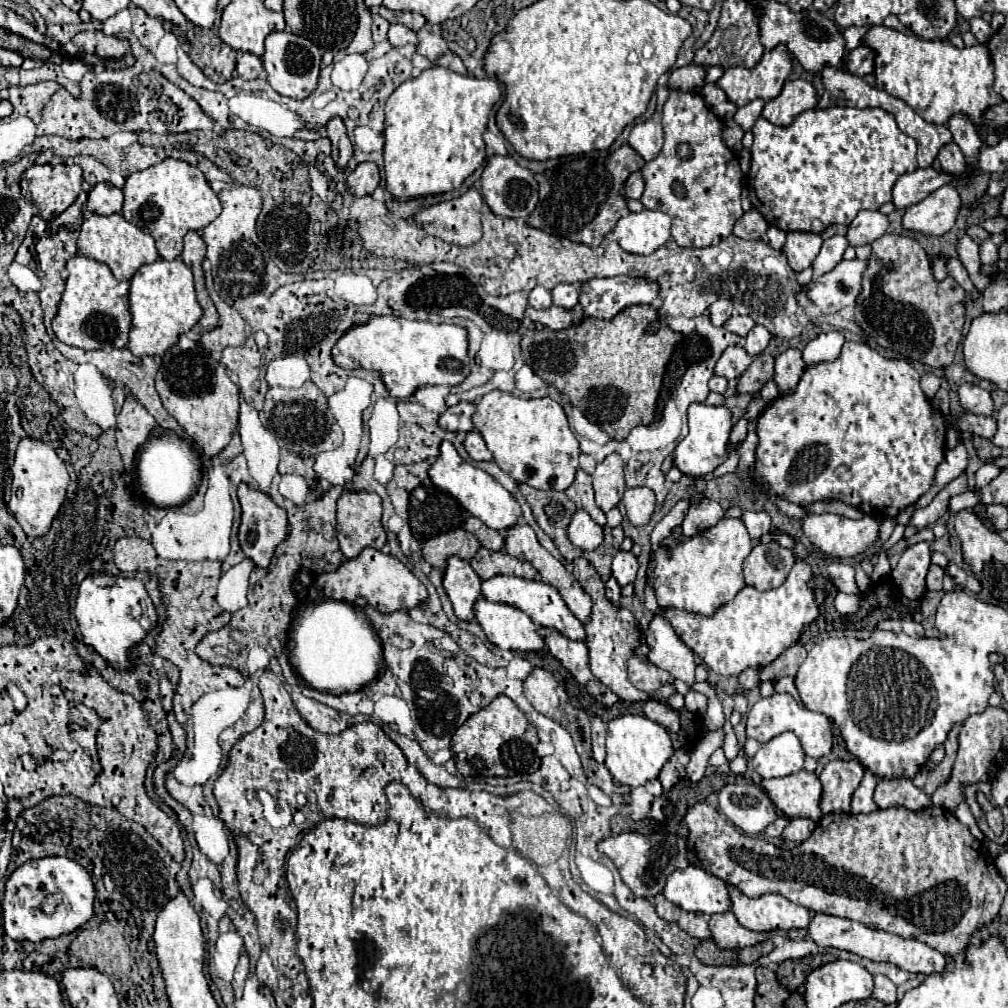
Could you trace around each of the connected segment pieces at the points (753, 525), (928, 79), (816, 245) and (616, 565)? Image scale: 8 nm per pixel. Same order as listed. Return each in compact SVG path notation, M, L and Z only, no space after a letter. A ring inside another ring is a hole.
M745 511L741 515L741 521L743 525L747 527L749 531L749 537L753 543L757 543L761 539L761 535L769 533L771 531L771 517L765 513L765 511L759 511L759 513L753 513L753 511Z
M885 25L869 27L863 43L875 51L877 87L903 99L917 115L929 123L947 125L953 113L965 113L983 133L981 113L1003 99L993 91L993 61L985 45L957 49L947 41L927 41L911 33L901 33Z
M787 233L783 253L787 255L789 267L795 273L811 267L813 259L817 257L817 249L821 249L821 241L821 235L815 233Z
M619 551L613 557L613 577L623 587L627 583L633 583L637 575L637 559L631 551Z

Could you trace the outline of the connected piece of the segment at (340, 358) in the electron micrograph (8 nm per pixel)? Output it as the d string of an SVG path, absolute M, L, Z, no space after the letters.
M371 315L363 325L351 325L333 345L331 357L343 369L363 367L369 371L379 371L389 395L397 399L407 399L423 385L459 385L469 375L467 331L463 327L431 321L411 321L395 315Z

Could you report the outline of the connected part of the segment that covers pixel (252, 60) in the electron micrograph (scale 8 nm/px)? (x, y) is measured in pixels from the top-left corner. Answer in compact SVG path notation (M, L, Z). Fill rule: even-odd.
M241 53L237 57L237 73L239 77L243 79L257 79L263 71L263 63L257 55L251 55L251 53Z

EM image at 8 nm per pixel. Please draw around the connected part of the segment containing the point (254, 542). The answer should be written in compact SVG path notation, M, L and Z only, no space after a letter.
M245 483L239 485L237 489L239 503L241 503L241 525L239 525L239 543L243 553L257 565L257 567L267 567L275 547L287 537L287 515L285 509L279 507L267 493L259 489L249 489Z

